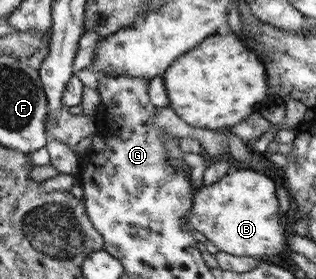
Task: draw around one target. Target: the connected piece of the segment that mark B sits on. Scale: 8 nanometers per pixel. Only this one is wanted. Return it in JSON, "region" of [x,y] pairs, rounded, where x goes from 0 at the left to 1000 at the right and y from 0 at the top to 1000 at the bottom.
{"region":[[[769,595],[763,606],[734,602],[668,663],[636,663],[614,688],[608,738],[595,756],[589,792],[604,821],[639,835],[655,864],[703,900],[741,918],[839,928],[845,914],[905,910],[911,900],[902,849],[905,803],[899,781],[877,767],[877,706],[867,688],[870,642],[839,620],[823,620]]]}

